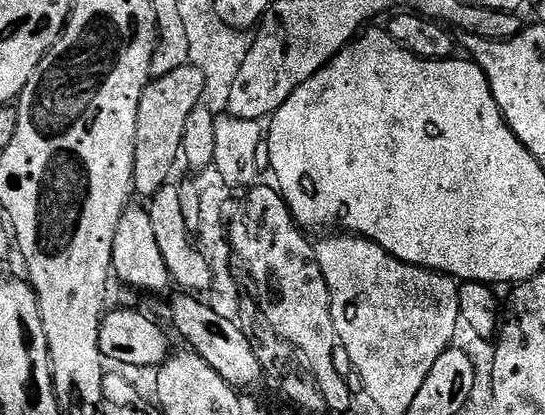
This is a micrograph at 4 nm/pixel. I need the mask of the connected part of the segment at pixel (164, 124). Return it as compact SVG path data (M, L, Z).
M191 63L151 79L142 91L140 106L136 114L136 150L134 151L134 187L145 198L151 198L165 184L171 183L174 163L182 156L184 126L192 110L203 103L206 95L206 81Z

